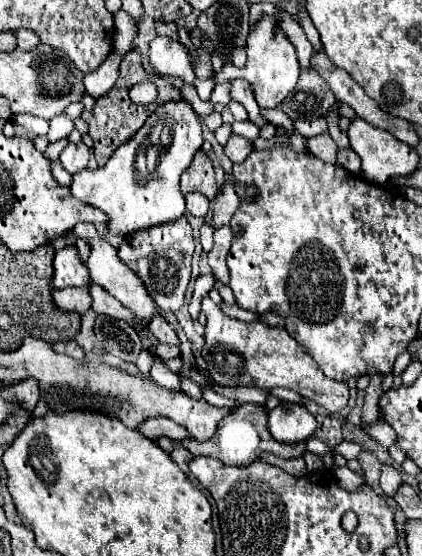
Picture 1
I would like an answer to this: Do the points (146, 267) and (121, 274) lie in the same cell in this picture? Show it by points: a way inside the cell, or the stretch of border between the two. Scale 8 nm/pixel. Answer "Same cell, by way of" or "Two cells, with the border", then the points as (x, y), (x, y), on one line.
Two cells, with the border (118, 249), (118, 258), (130, 270), (137, 273), (140, 280), (145, 284), (152, 300), (156, 303), (157, 308)

